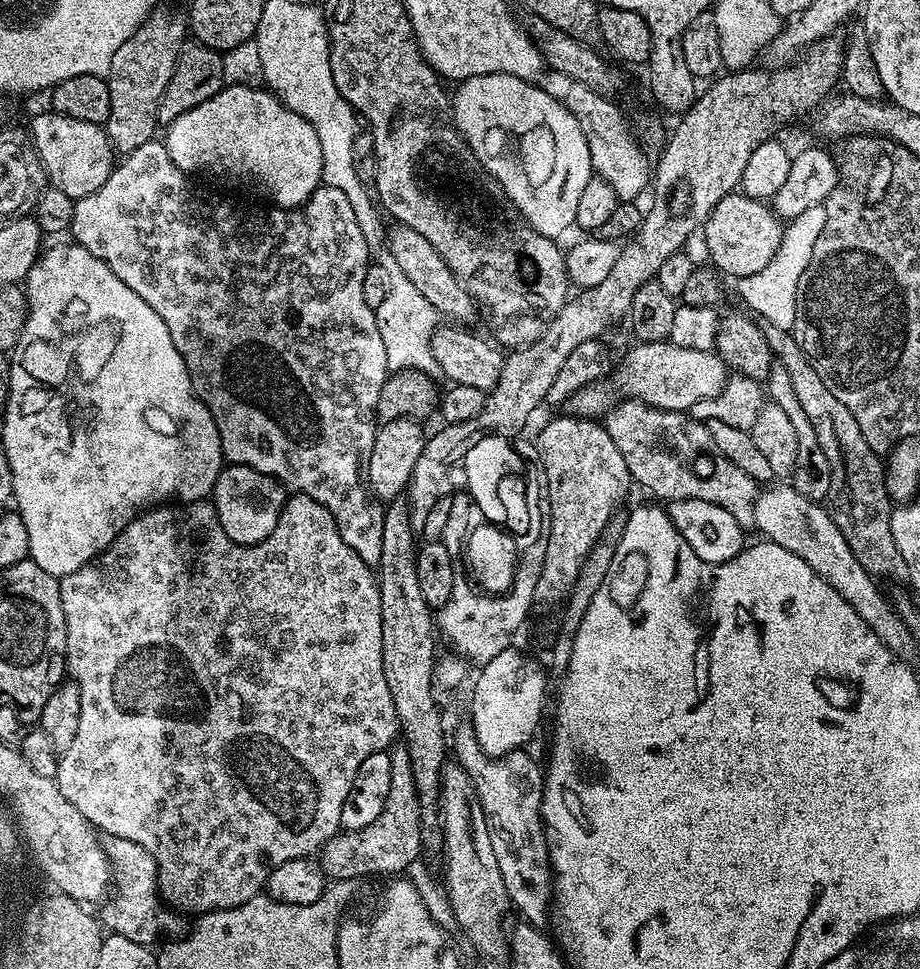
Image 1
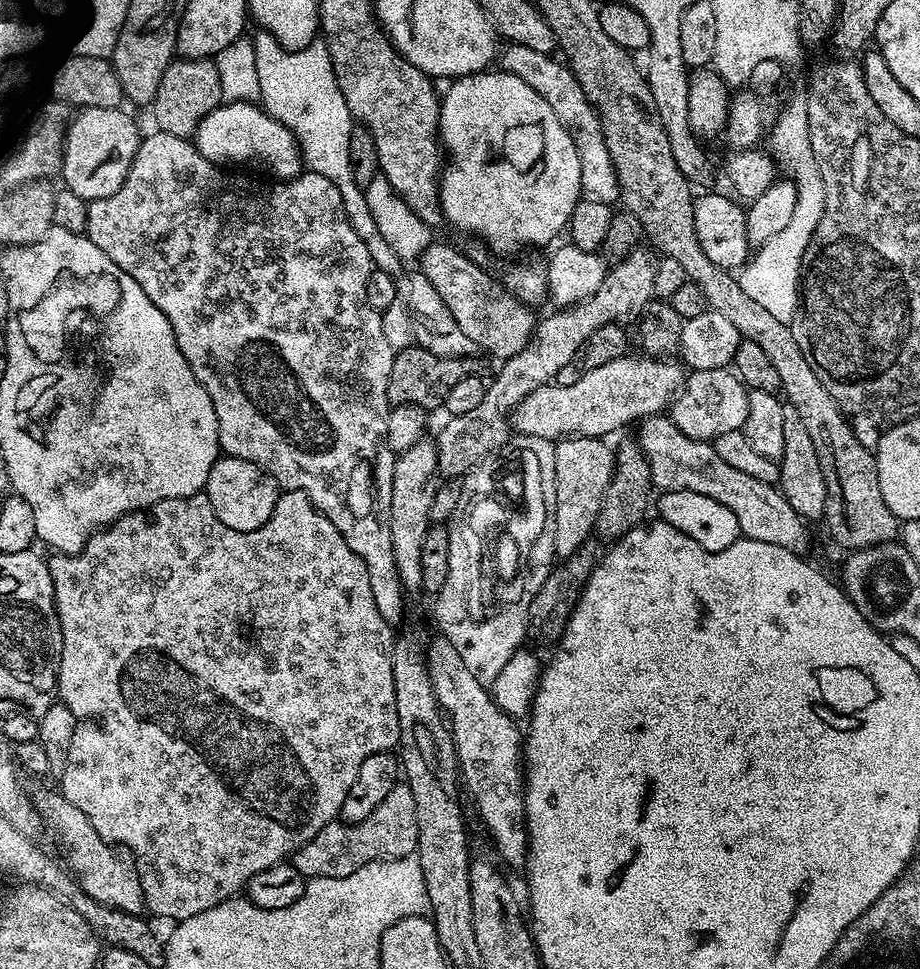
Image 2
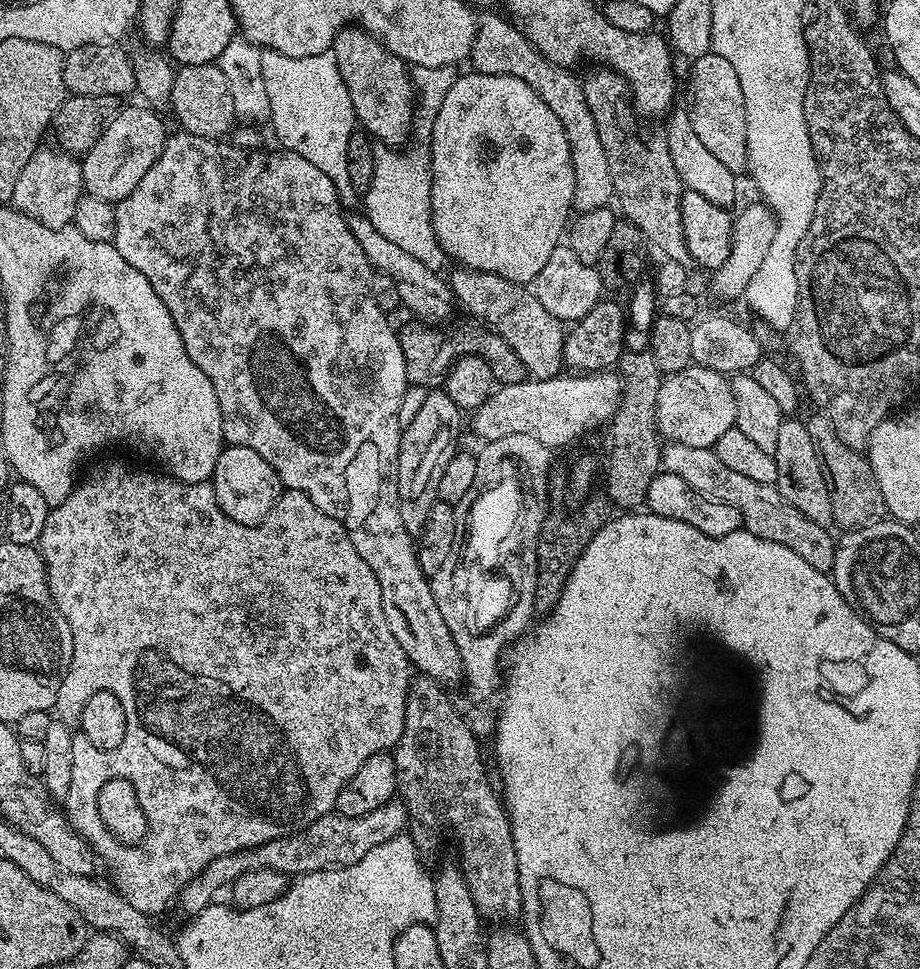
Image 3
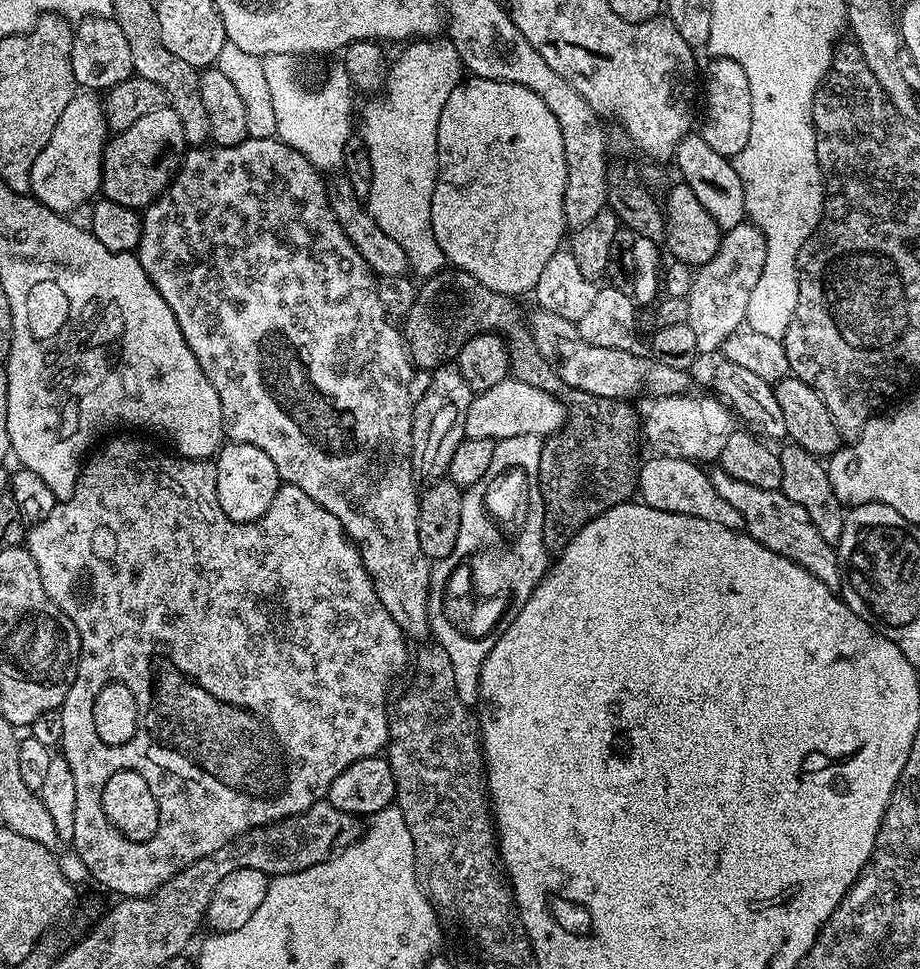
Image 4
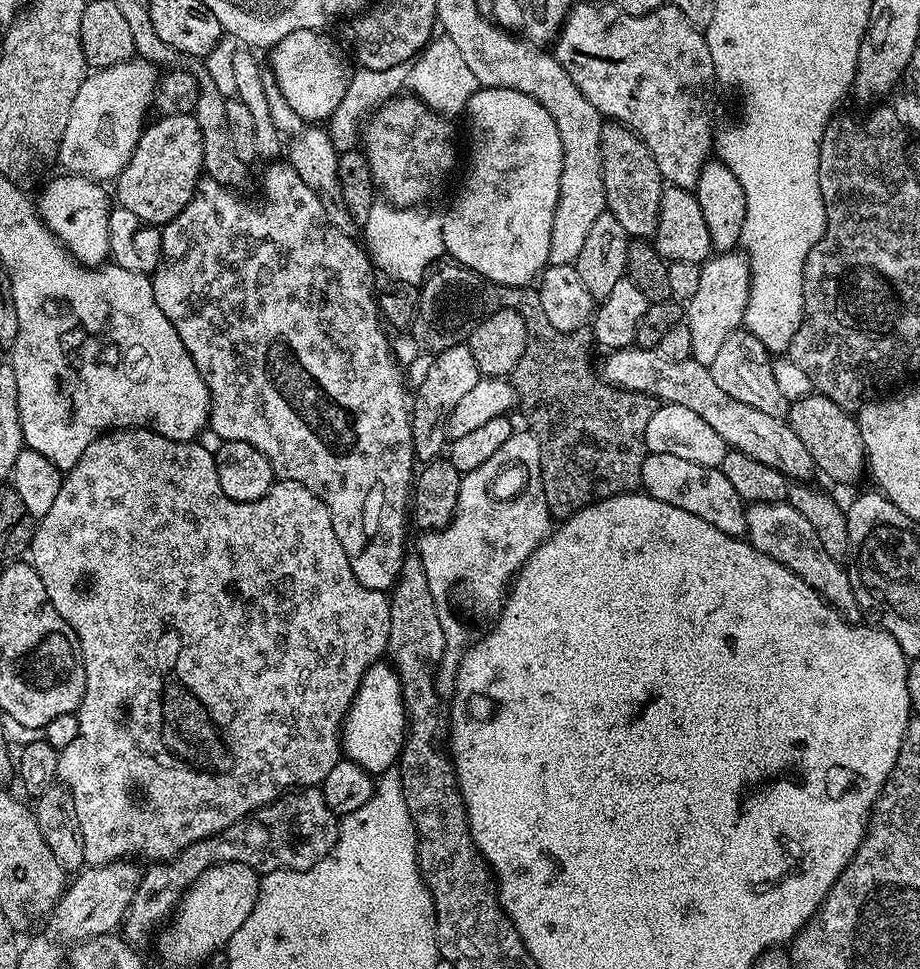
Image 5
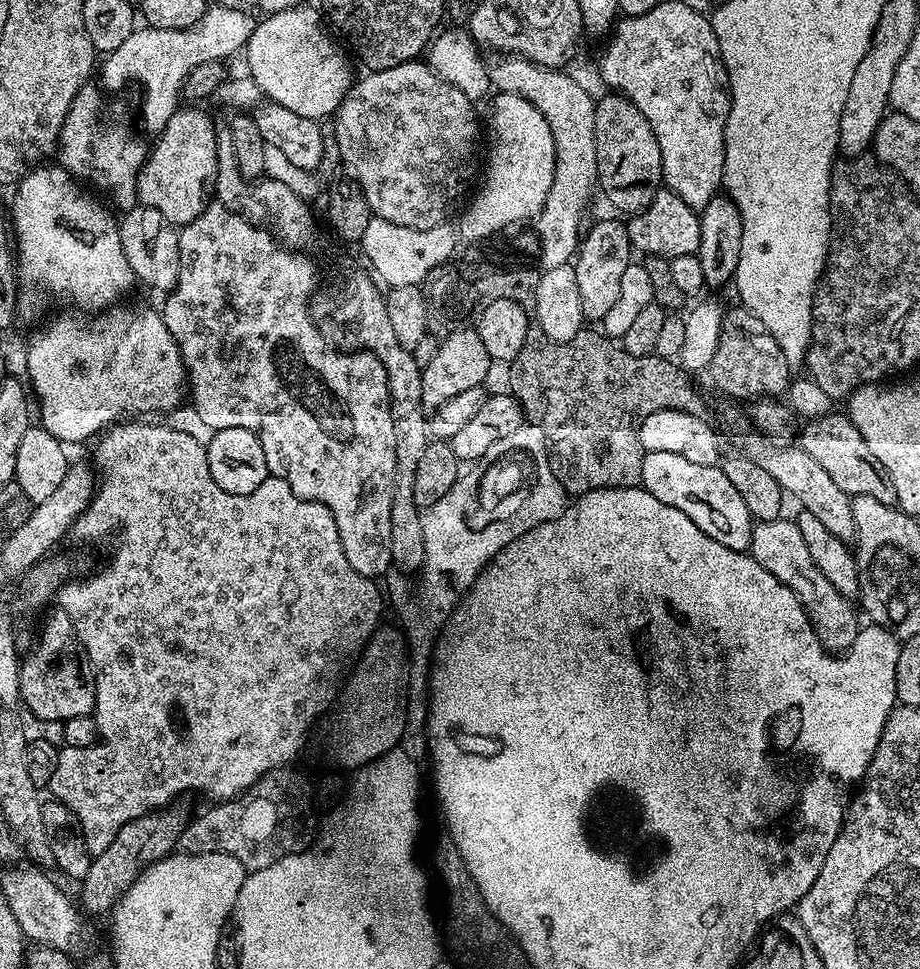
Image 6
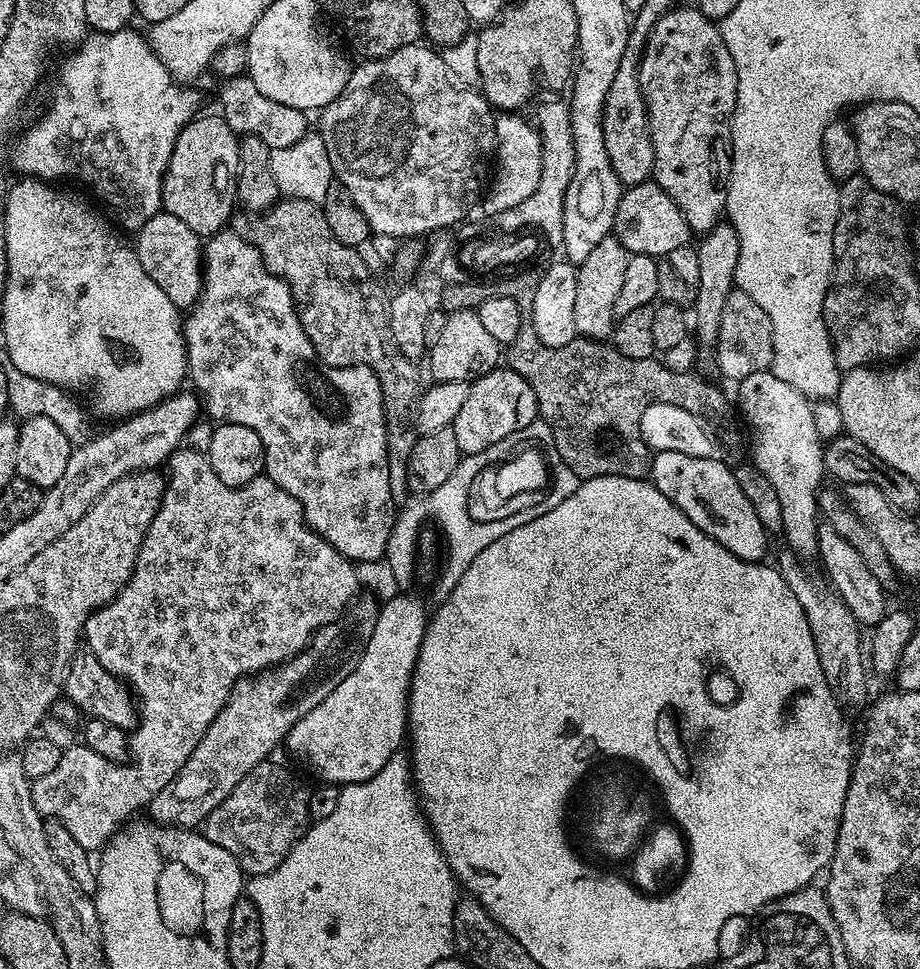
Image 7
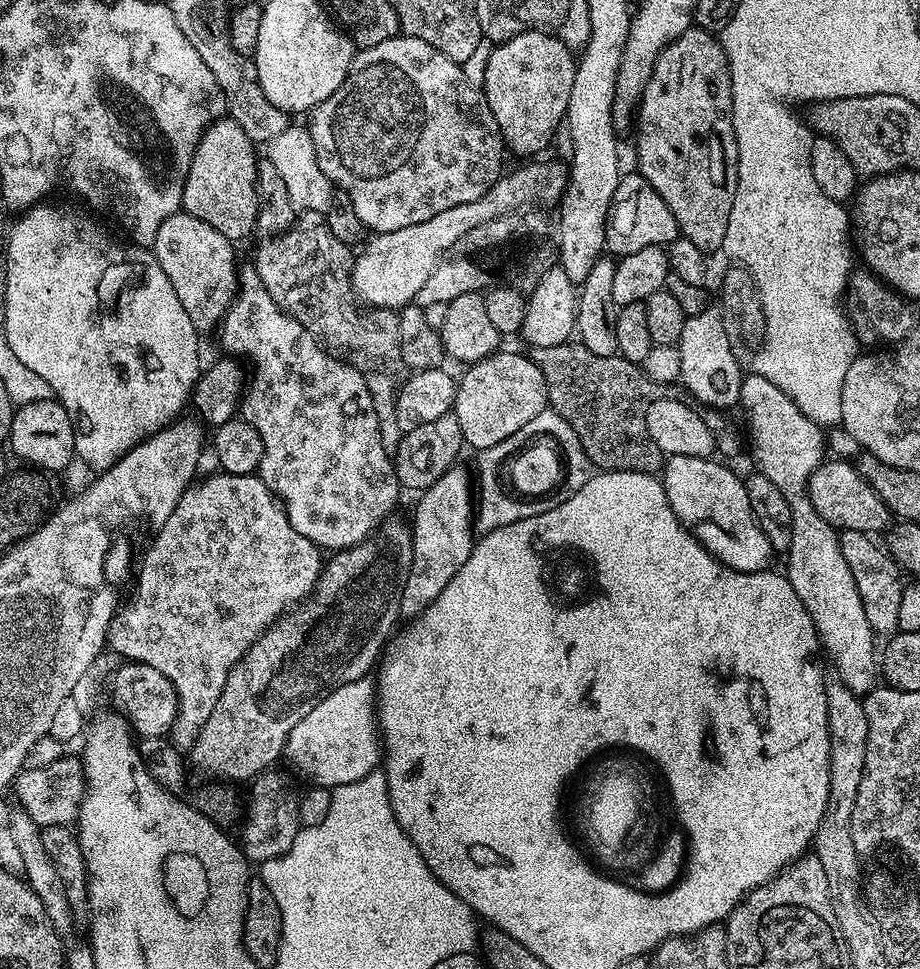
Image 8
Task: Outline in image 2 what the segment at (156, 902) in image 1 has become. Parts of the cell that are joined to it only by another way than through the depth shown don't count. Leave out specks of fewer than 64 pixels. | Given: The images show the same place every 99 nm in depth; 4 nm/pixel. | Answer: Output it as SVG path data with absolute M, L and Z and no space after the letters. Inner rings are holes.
M53 792L40 797L37 795L34 804L38 809L39 819L43 823L45 820L52 827L53 834L60 839L60 844L72 863L71 871L78 877L85 892L107 907L128 913L143 913L144 895L135 856L123 846L107 844L102 834L98 834L94 826L90 826L90 818L86 818L86 814L78 810L78 806L71 804L64 795Z

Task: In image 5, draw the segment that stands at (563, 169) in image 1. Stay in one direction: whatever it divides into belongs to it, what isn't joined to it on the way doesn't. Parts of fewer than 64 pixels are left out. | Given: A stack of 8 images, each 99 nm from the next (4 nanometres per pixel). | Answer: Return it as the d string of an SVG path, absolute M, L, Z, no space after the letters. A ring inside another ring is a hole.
M477 87L476 92L468 99L466 117L468 116L468 136L472 139L472 153L468 156L468 177L464 180L464 185L460 188L460 193L456 196L456 201L452 204L452 209L443 213L442 219L442 238L444 239L445 253L455 263L472 272L485 276L492 283L498 283L502 286L522 287L531 285L539 277L549 263L553 255L552 246L552 227L554 226L554 214L558 206L560 197L560 179L562 178L562 138L558 134L558 126L554 126L554 118L546 114L546 110L534 98L522 94L518 90L509 88L485 88Z

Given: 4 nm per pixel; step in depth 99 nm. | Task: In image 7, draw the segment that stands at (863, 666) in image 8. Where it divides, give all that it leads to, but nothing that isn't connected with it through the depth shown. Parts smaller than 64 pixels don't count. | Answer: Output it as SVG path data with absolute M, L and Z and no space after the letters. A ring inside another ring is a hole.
M770 370L748 374L737 383L738 410L750 435L750 460L777 491L783 539L801 558L813 557L820 525L818 495L825 479L824 441L815 429L811 401Z

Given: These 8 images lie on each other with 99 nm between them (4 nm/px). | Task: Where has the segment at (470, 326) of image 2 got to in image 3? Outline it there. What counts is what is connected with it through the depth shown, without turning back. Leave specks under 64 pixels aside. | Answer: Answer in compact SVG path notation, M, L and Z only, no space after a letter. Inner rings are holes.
M456 266L453 269L452 276L450 275L450 287L455 303L459 307L461 304L473 316L473 321L479 322L488 331L503 339L535 379L551 380L553 376L561 375L563 368L560 367L565 367L566 364L564 359L565 325L556 320L554 314L550 314L550 310L542 306L542 302L538 302L536 293L531 287L516 284L513 280L507 280L498 274L479 272L473 268Z

